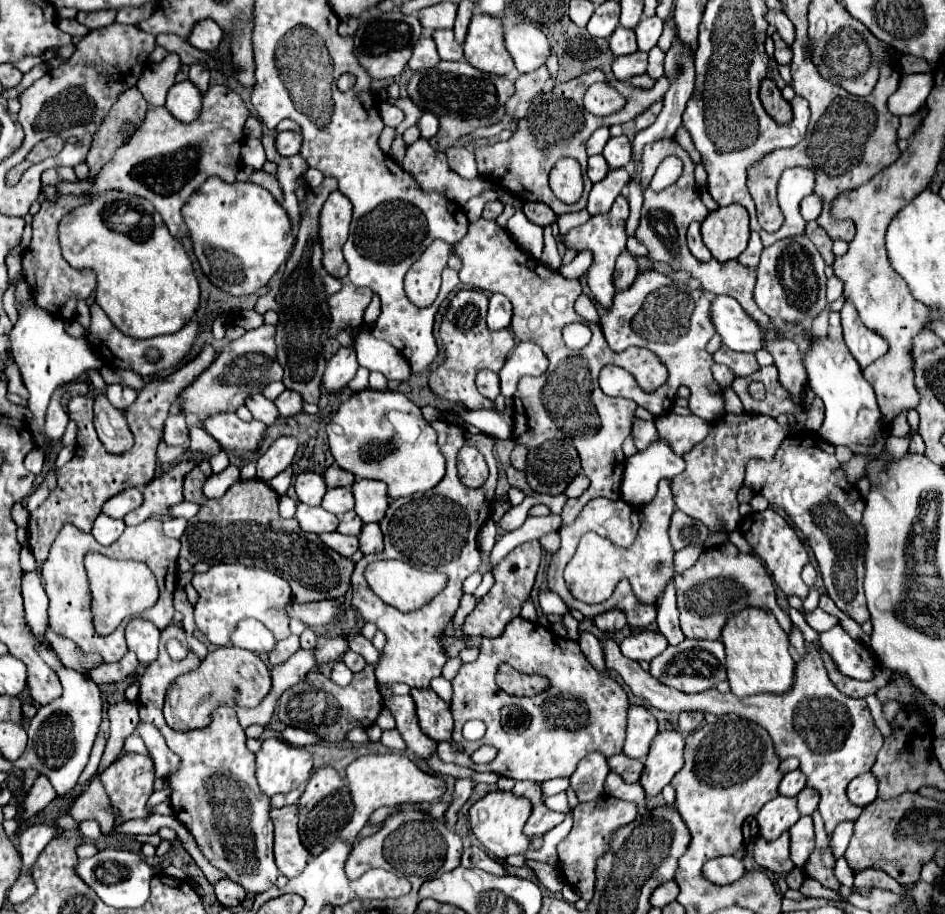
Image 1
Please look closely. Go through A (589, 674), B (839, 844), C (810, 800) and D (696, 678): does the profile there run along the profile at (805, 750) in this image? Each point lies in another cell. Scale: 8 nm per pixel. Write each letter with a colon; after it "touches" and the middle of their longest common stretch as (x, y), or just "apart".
A: touches (615, 676)
B: touches (838, 824)
C: touches (816, 792)
D: touches (677, 689)

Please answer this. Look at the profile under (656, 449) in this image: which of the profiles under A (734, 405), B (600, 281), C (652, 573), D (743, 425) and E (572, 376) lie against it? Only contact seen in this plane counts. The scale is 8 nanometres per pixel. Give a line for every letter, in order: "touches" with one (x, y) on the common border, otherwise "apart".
A: apart
B: apart
C: touches (656, 492)
D: touches (683, 470)
E: touches (621, 478)

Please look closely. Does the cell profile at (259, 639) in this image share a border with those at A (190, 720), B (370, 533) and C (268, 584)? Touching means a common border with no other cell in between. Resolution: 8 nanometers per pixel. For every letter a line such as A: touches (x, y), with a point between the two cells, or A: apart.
A: touches (243, 648)
B: apart
C: touches (256, 620)

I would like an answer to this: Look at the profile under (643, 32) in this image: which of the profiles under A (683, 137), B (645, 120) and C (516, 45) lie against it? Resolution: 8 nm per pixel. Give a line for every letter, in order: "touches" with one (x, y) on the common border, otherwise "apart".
A: apart
B: apart
C: apart

